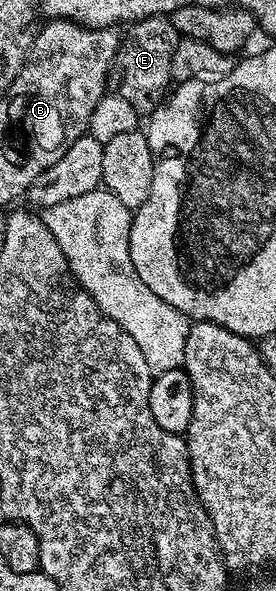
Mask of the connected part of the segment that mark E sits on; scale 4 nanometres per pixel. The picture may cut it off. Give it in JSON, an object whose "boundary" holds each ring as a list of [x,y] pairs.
{"boundary":[[[167,16],[142,18],[139,22],[130,23],[126,30],[128,38],[126,34],[120,41],[115,63],[111,65],[110,81],[114,93],[129,100],[140,116],[150,116],[168,97],[173,82],[173,48],[177,48],[180,36]]]}

